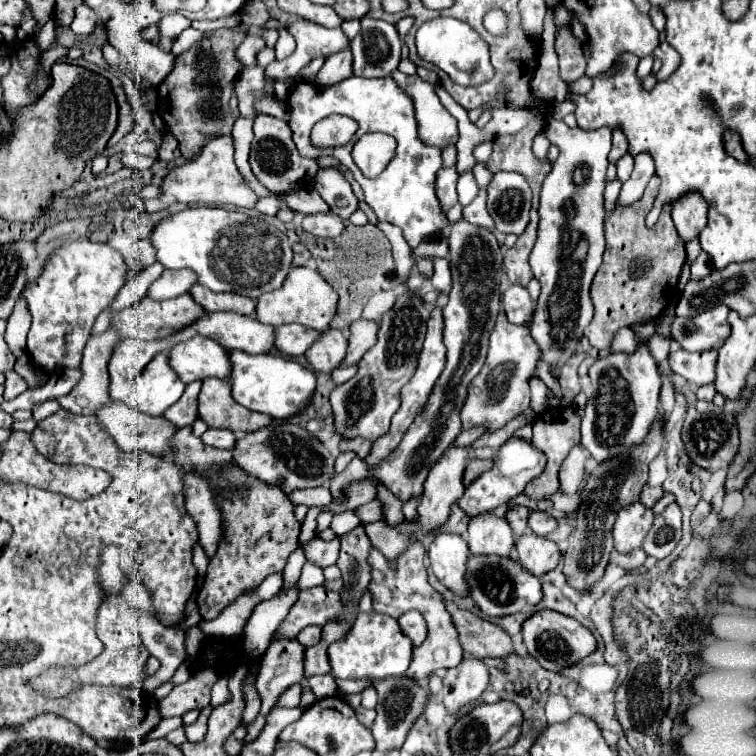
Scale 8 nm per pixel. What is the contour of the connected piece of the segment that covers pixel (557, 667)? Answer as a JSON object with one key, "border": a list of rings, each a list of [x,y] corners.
{"border":[[[542,609],[534,613],[530,619],[526,619],[522,627],[522,635],[524,635],[524,645],[528,649],[528,655],[534,657],[544,669],[556,673],[576,665],[578,661],[582,661],[584,657],[596,651],[596,639],[590,629],[580,625],[576,619],[570,619],[562,613],[552,613],[548,609]]]}

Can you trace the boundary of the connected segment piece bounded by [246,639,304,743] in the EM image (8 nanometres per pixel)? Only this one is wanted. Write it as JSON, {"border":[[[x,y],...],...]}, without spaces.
{"border":[[[278,639],[278,641],[272,641],[266,655],[262,657],[262,665],[260,665],[260,673],[256,677],[256,689],[258,693],[262,695],[262,709],[260,709],[260,715],[256,717],[254,723],[250,723],[246,727],[248,731],[248,737],[246,737],[246,743],[254,741],[258,737],[258,733],[262,731],[264,723],[266,723],[266,715],[270,713],[270,709],[276,705],[280,693],[284,689],[288,689],[290,685],[294,683],[302,683],[304,681],[304,647],[298,643],[298,641],[288,641],[288,639]]]}

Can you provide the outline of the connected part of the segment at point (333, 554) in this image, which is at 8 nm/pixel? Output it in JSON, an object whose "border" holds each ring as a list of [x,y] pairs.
{"border":[[[338,535],[332,541],[322,541],[320,537],[316,537],[306,545],[306,559],[324,569],[324,567],[336,563],[338,551],[340,551],[340,537]]]}

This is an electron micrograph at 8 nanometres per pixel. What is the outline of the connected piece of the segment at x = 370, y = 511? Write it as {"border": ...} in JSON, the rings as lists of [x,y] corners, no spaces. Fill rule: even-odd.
{"border":[[[374,499],[374,501],[358,507],[356,511],[358,511],[360,521],[364,521],[364,523],[372,523],[372,521],[382,519],[382,503],[380,503],[380,499]]]}

